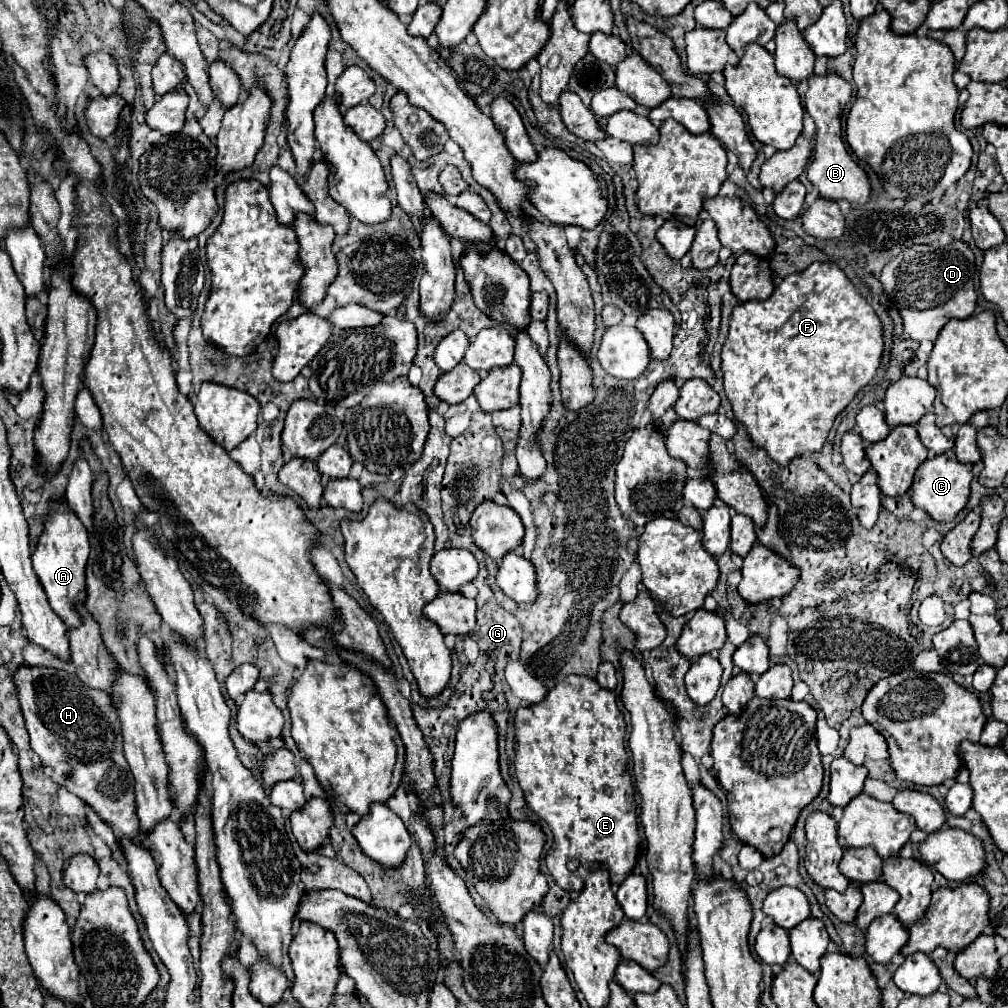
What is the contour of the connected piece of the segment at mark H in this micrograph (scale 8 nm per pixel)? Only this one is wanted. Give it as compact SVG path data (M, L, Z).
M24 665L18 669L14 681L18 687L26 729L30 733L30 745L34 753L38 753L38 757L42 759L42 765L52 769L52 781L68 789L76 797L84 799L114 831L120 831L118 835L126 835L140 845L138 815L134 813L134 779L124 759L122 729L120 729L118 713L110 703L110 697L98 691L98 703L96 703L94 689L84 685L76 675L58 669L40 669L40 667Z

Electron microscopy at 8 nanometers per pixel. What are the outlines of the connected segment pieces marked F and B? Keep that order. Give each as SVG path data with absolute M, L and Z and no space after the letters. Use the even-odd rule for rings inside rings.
M742 253L732 267L730 287L734 295L746 303L736 305L730 317L730 333L722 349L724 389L736 419L748 429L750 439L786 467L792 457L822 449L836 415L876 375L884 349L882 321L836 263L816 261L806 271L778 281L774 289L768 259Z
M828 73L824 77L810 77L806 93L806 109L814 117L818 133L816 133L816 147L812 155L812 163L808 167L808 181L818 187L822 199L830 201L848 201L848 203L868 203L870 201L870 181L866 171L848 155L844 141L842 141L842 109L852 95L852 87L836 73Z

